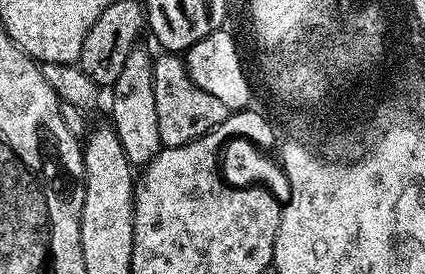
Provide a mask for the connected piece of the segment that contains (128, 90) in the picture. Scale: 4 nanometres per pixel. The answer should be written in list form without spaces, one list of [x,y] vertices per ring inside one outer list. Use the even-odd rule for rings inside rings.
[[[134,46],[119,70],[119,78],[112,84],[113,92],[113,125],[119,142],[125,151],[130,165],[144,166],[161,151],[163,145],[159,138],[159,118],[155,114],[155,86],[153,85],[154,53]]]

